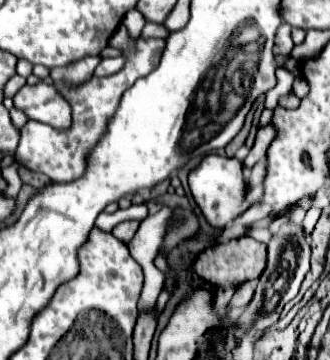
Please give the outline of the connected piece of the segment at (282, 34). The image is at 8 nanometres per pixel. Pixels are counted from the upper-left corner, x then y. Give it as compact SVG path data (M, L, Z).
M281 25L281 29L277 29L277 37L275 37L275 57L277 55L291 55L291 51L293 51L291 27Z

